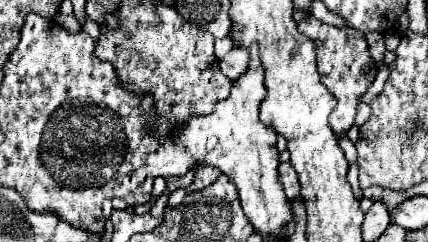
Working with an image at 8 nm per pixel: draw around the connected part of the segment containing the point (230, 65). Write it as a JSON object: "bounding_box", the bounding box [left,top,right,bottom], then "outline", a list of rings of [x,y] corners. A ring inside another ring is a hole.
{"bounding_box":[220,47,248,81],"outline":[[[234,47],[222,61],[220,61],[220,69],[226,77],[230,77],[230,81],[236,81],[238,77],[242,77],[242,73],[246,73],[248,69],[248,51]]]}

